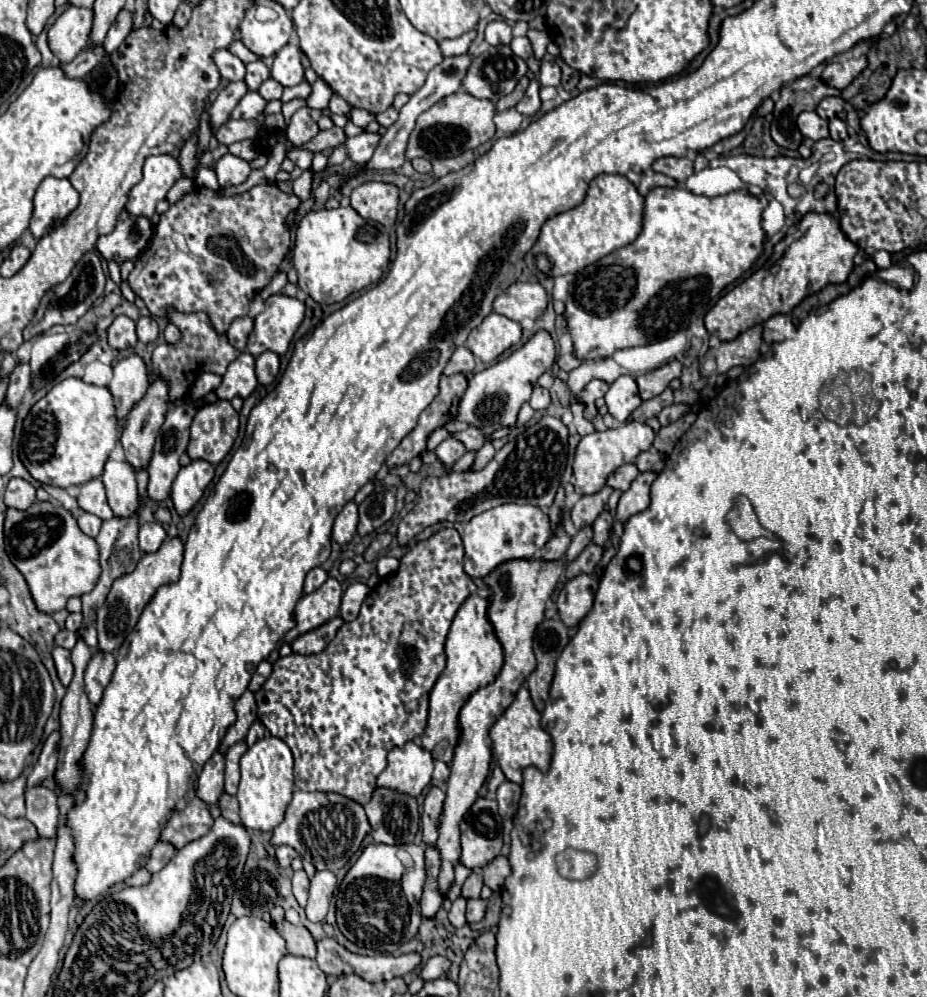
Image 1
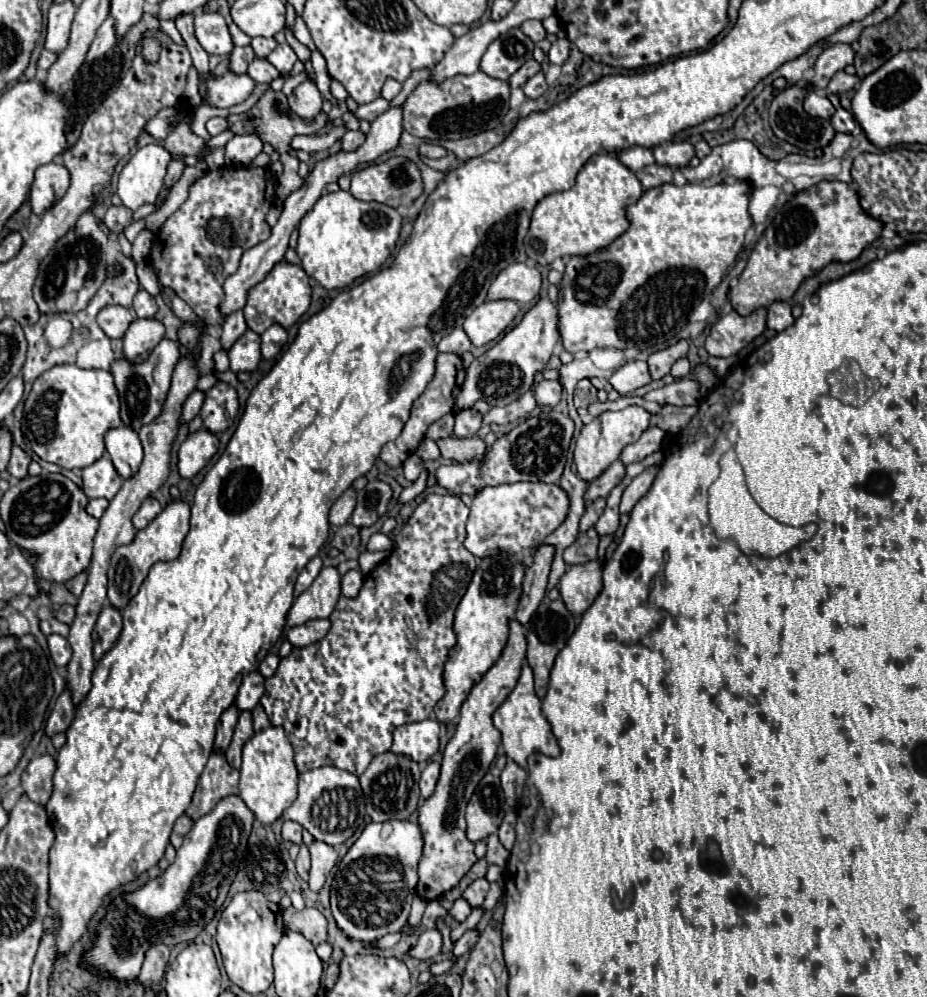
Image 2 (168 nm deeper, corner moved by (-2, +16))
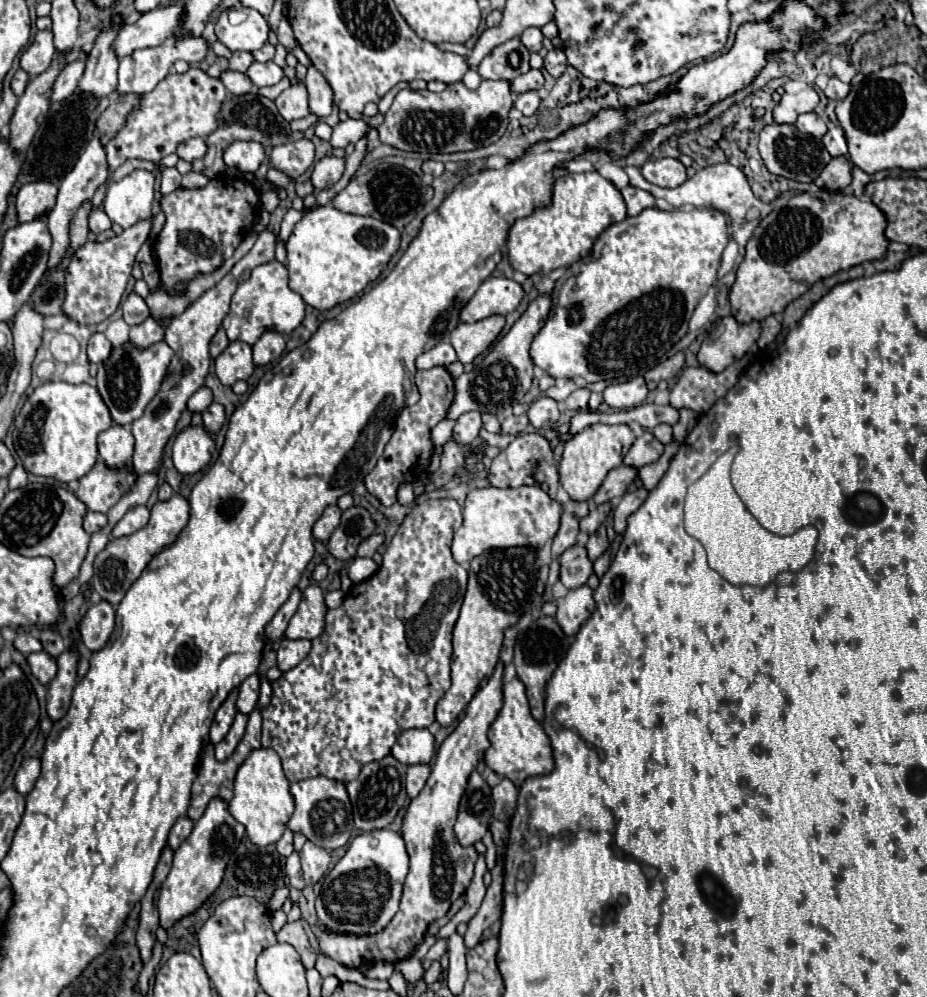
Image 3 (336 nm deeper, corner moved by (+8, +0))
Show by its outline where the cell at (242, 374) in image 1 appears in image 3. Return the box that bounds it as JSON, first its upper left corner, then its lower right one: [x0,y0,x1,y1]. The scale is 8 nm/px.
[215,342,255,386]

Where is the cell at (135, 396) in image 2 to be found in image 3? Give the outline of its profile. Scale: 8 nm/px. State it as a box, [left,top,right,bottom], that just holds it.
[97,342,173,426]

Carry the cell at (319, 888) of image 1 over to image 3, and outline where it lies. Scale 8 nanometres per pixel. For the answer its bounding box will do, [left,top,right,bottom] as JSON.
[299,840,331,886]

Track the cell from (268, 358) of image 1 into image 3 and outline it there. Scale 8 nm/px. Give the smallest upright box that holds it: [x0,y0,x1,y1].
[253,332,285,366]

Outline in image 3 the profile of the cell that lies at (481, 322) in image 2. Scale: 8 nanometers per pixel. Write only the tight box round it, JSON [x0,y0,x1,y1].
[451,316,505,364]

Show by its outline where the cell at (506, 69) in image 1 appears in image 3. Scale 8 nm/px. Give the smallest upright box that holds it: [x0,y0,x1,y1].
[477,38,529,80]

